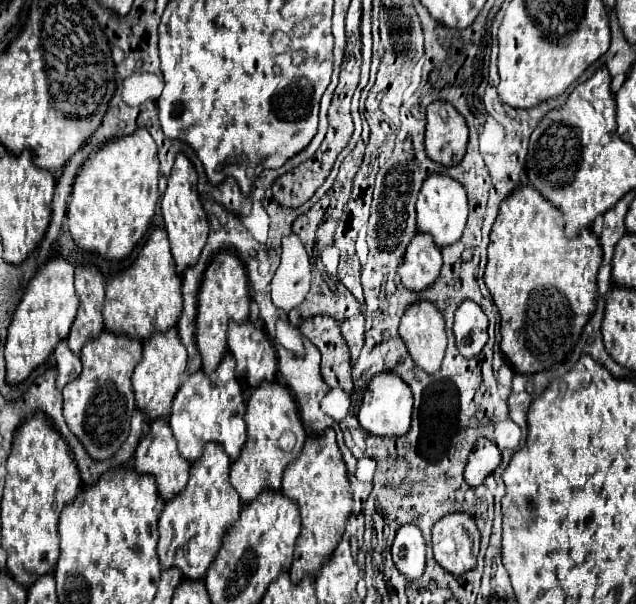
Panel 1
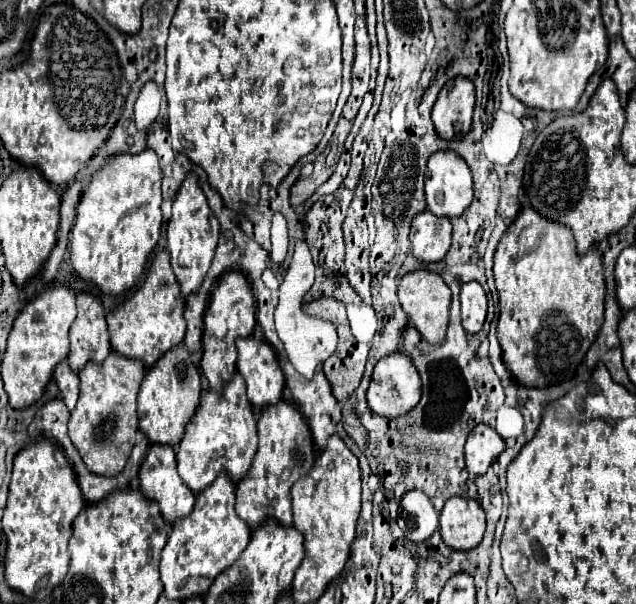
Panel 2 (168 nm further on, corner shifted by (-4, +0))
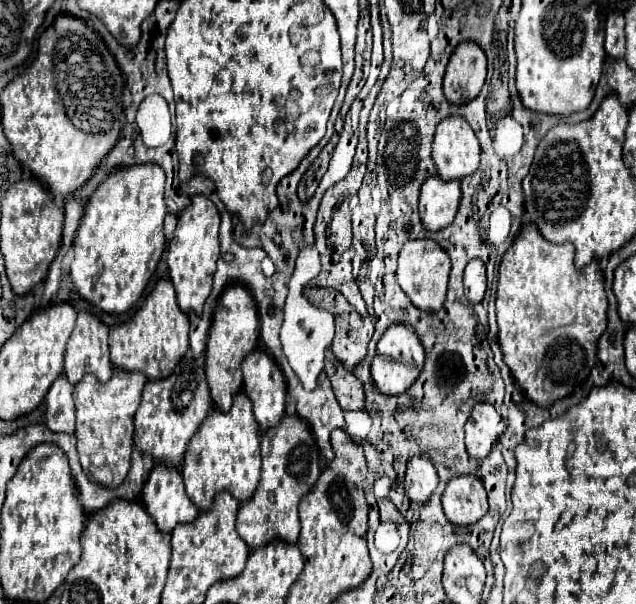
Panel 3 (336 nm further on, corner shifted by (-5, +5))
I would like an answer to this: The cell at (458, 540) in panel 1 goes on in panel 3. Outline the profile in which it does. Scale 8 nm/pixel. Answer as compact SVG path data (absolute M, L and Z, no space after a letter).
M457 476L453 478L443 496L443 510L453 526L471 526L487 514L487 492L479 478Z

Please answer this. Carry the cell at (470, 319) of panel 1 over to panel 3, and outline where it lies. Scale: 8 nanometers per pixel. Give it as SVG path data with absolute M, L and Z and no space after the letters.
M471 260L465 268L463 276L465 296L469 304L481 304L487 288L487 276L485 276L485 264L481 260Z

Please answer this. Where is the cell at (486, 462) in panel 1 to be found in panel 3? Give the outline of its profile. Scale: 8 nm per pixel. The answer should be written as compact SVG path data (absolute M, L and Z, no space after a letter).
M477 404L465 424L465 446L469 456L483 460L505 432L505 420L491 404Z

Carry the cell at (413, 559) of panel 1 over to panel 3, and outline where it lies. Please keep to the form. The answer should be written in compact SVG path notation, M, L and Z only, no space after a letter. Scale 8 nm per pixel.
M415 456L409 464L407 464L407 474L405 474L405 494L409 500L417 502L417 504L427 504L427 500L431 498L431 494L435 492L439 480L437 480L437 472L435 466L427 460L427 458L419 458Z

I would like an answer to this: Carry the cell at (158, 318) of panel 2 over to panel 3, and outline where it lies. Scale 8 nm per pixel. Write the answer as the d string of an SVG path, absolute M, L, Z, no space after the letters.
M169 276L157 280L151 294L145 298L141 308L129 318L129 322L117 324L109 332L109 350L111 362L115 368L123 370L139 370L151 380L161 380L163 376L171 374L177 360L189 348L189 318L179 308L177 296L173 290L173 282Z

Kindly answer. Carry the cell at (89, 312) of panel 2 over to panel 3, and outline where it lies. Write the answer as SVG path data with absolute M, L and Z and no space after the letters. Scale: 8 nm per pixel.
M85 310L77 314L77 324L65 352L65 374L73 384L77 384L87 372L95 374L101 382L111 378L113 366L109 360L107 334L109 326L95 314Z

